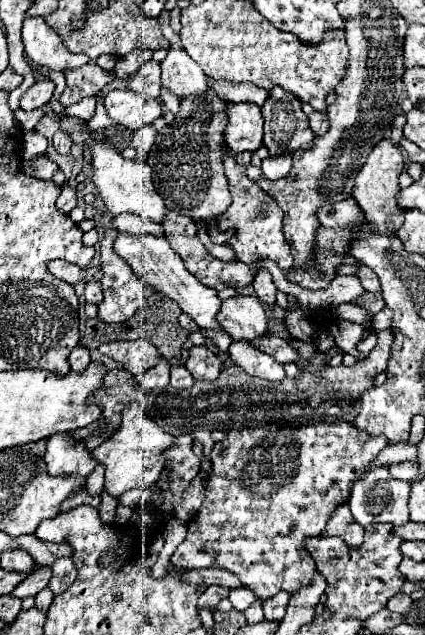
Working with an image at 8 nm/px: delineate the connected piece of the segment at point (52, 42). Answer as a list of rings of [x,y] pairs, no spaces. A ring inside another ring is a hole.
[[[41,16],[25,18],[21,38],[27,58],[37,68],[47,68],[51,72],[67,72],[77,70],[79,66],[89,62],[89,58],[83,54],[69,54],[67,48],[61,44],[57,32],[51,30]]]

